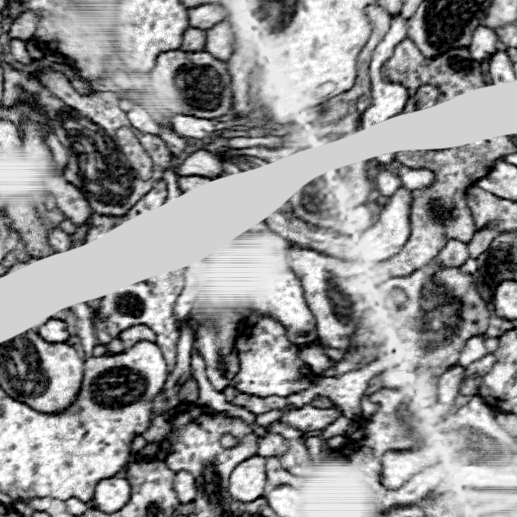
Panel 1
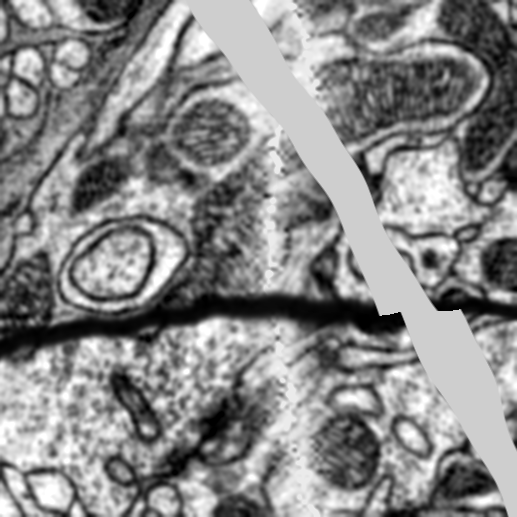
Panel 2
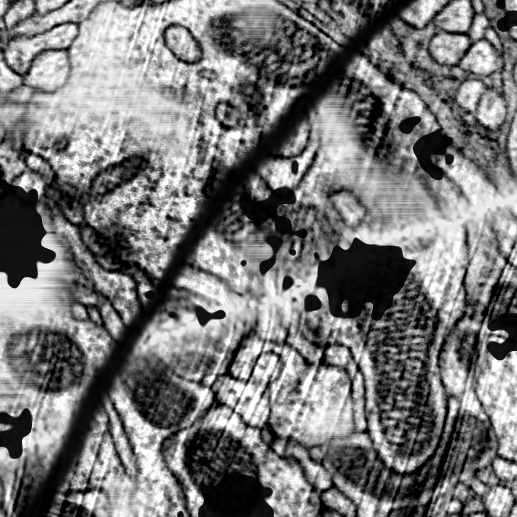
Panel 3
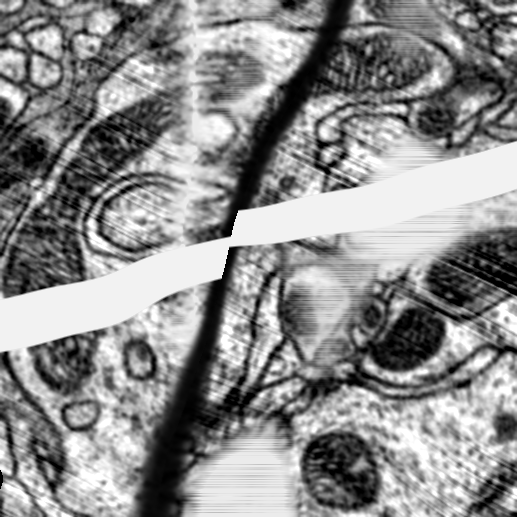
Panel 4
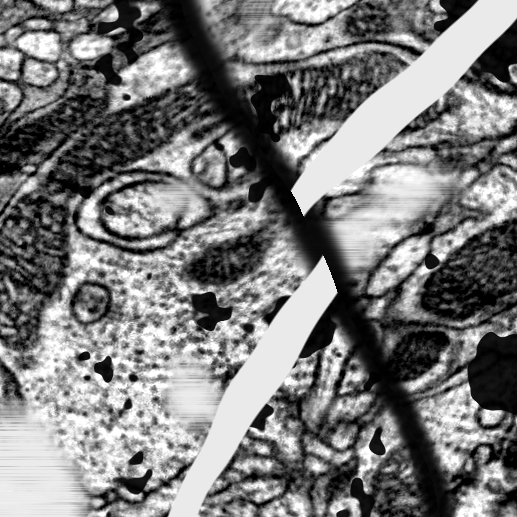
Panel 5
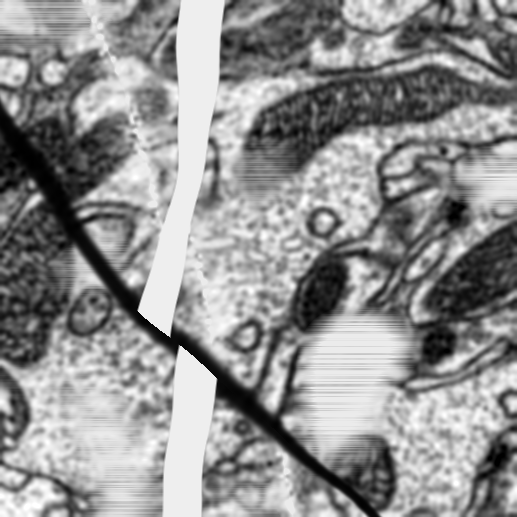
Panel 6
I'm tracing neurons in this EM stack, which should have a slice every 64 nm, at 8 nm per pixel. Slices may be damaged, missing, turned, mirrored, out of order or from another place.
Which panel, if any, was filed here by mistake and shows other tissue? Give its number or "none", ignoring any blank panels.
1

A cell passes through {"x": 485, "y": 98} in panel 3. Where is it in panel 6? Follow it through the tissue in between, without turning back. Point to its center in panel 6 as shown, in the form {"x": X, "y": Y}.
{"x": 82, "y": 42}

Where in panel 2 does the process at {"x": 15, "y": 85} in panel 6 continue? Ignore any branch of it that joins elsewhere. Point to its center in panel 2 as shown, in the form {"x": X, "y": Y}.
{"x": 28, "y": 64}

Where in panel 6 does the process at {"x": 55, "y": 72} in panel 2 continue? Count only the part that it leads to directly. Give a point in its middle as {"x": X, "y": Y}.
{"x": 54, "y": 73}

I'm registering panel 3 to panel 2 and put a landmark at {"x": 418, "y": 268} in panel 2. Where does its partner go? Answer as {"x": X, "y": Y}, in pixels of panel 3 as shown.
{"x": 234, "y": 381}

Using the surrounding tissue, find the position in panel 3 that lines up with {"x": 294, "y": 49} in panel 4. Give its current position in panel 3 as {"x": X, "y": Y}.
{"x": 438, "y": 274}

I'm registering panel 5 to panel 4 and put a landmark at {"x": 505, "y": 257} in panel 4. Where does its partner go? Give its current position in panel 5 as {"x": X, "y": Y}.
{"x": 515, "y": 259}

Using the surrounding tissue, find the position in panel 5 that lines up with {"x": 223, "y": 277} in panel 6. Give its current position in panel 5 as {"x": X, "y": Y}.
{"x": 259, "y": 259}

